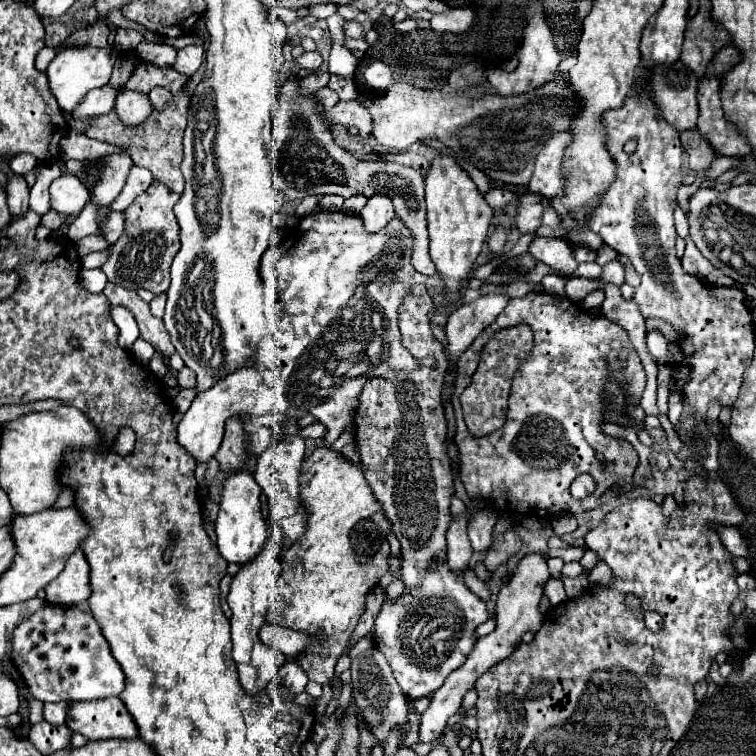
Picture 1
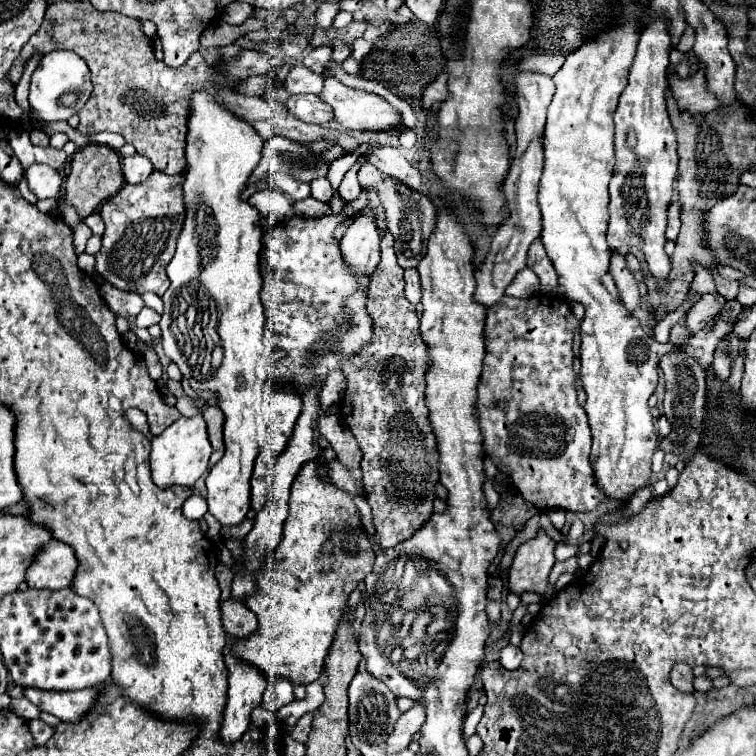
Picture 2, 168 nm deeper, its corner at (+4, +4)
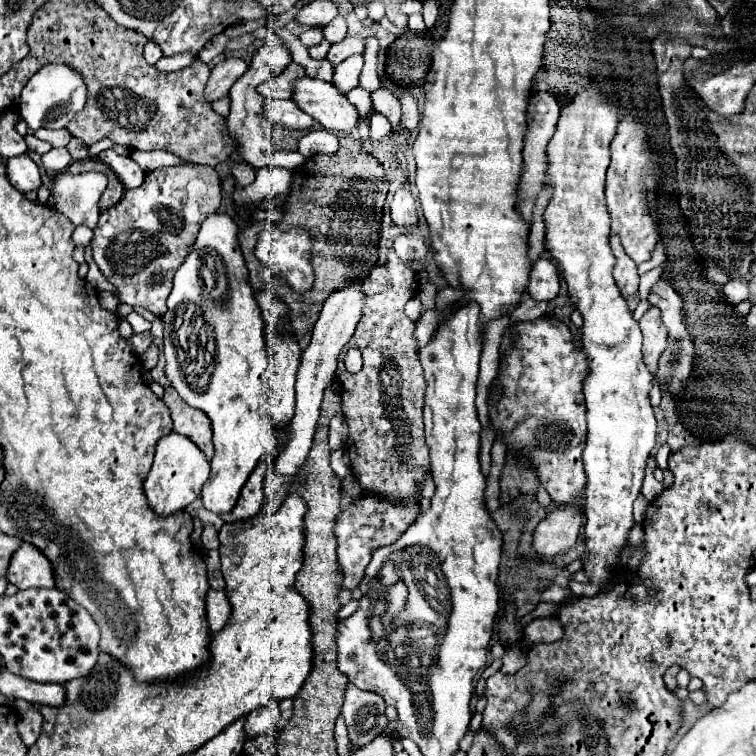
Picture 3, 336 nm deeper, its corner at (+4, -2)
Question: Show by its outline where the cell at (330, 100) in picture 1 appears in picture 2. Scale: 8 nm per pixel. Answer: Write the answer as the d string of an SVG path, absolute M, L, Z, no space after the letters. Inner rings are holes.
M301 62L293 66L285 80L285 90L291 94L321 94L323 90L323 76L311 72Z

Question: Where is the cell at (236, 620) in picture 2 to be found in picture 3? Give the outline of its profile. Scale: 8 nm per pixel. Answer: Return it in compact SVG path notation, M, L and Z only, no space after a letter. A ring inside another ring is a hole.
M209 588L207 598L205 598L205 618L207 618L207 626L213 634L217 634L229 620L231 614L231 606L227 596L223 594L223 590L213 590Z

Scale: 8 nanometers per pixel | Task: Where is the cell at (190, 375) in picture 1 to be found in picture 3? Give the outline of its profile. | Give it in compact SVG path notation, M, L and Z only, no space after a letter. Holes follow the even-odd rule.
M171 386L165 388L165 394L161 400L169 406L169 412L173 418L173 432L189 436L189 440L195 442L207 458L211 458L213 456L213 442L211 442L213 434L211 434L209 418L203 412L185 404L177 396L175 388L171 388Z

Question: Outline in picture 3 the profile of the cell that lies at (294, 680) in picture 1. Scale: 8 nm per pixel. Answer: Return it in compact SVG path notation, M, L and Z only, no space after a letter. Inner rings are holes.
M271 702L269 706L253 710L245 718L245 736L257 738L261 734L269 734L279 722L279 702Z

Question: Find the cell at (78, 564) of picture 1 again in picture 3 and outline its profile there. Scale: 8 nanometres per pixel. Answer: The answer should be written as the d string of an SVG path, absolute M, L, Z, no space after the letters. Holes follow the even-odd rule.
M21 542L21 546L11 556L11 564L7 568L7 580L15 584L19 590L25 588L53 588L53 568L51 562L35 550L35 546Z

